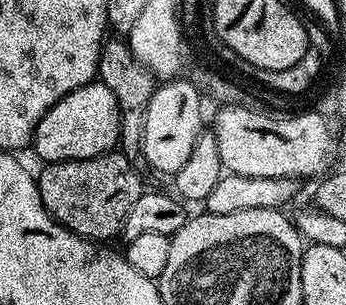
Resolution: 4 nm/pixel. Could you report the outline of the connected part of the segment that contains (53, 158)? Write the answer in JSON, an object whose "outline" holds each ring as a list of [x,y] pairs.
{"outline":[[[94,81],[67,93],[39,121],[33,134],[32,150],[37,150],[37,155],[45,163],[62,163],[72,159],[90,159],[96,155],[105,155],[114,150],[119,143],[119,129],[121,128],[121,110],[115,101],[115,93],[107,89],[100,81]]]}

